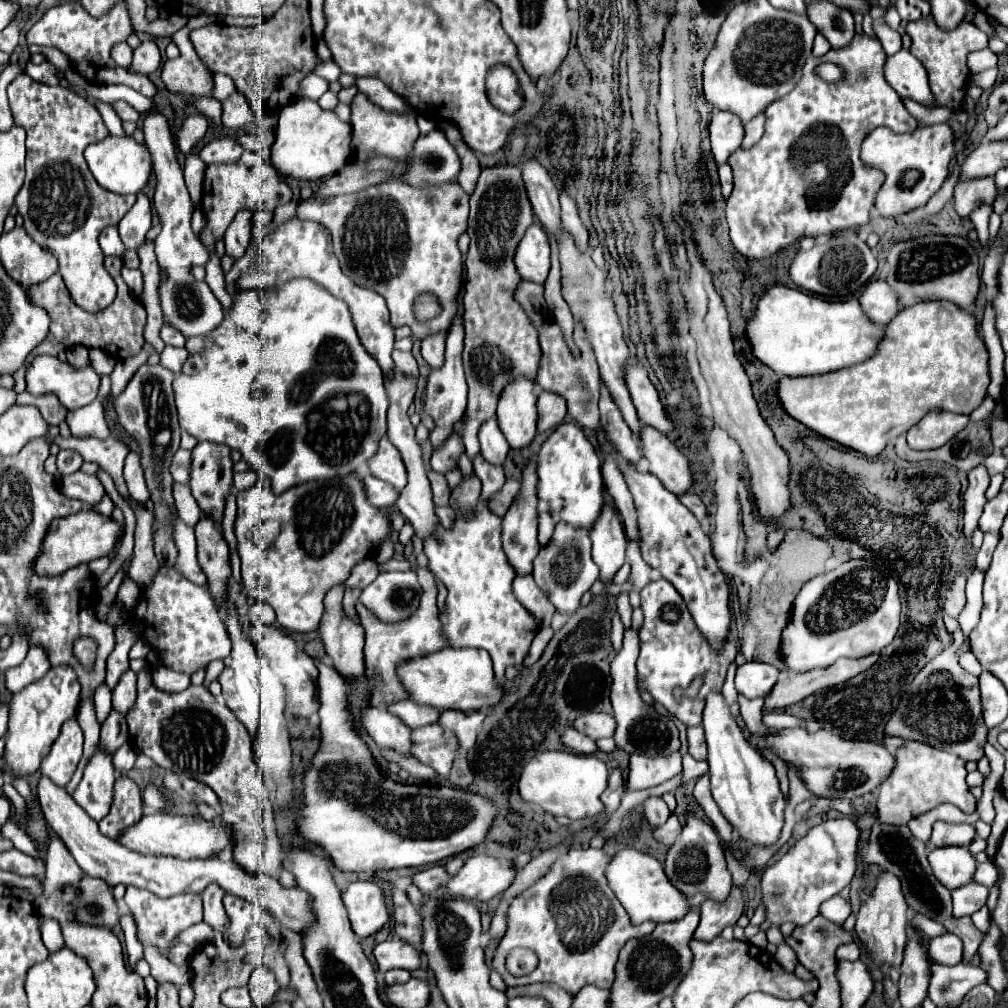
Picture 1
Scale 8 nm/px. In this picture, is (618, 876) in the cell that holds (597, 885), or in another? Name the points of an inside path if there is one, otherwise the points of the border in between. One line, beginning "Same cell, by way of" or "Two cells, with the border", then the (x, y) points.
Two cells, with the border (611, 854), (611, 861), (606, 871), (609, 886), (613, 889), (623, 908), (625, 908), (630, 919), (635, 924), (642, 924), (652, 920)

